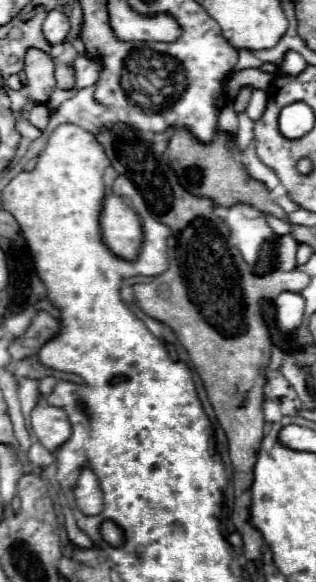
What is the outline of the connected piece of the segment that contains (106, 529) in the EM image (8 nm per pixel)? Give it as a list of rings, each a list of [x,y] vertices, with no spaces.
[[[105,521],[101,527],[101,533],[105,533],[105,541],[109,541],[109,545],[117,547],[123,543],[123,531],[113,521]]]

